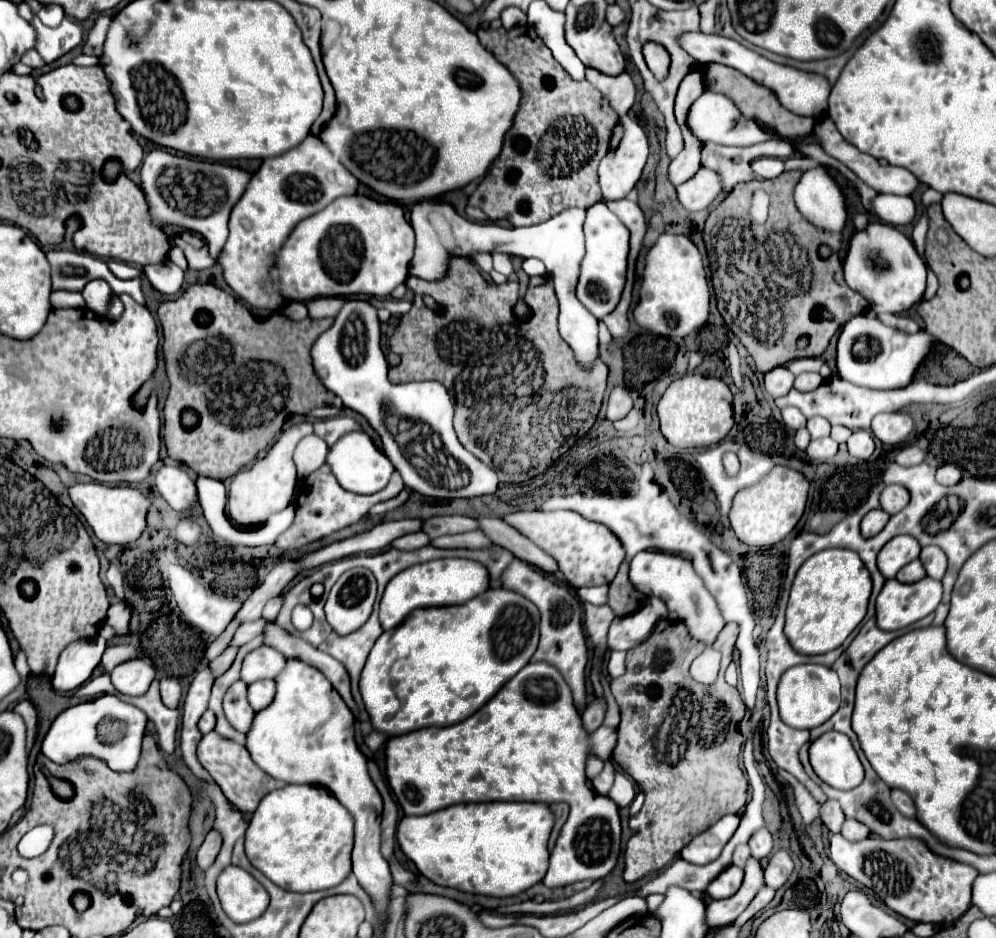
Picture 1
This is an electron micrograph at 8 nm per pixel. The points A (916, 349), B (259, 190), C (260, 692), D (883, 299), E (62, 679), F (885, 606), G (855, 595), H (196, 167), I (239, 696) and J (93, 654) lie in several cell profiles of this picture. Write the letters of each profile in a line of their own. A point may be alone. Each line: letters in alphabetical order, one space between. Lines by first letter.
A
B
C
D
E J
F
G
H
I

